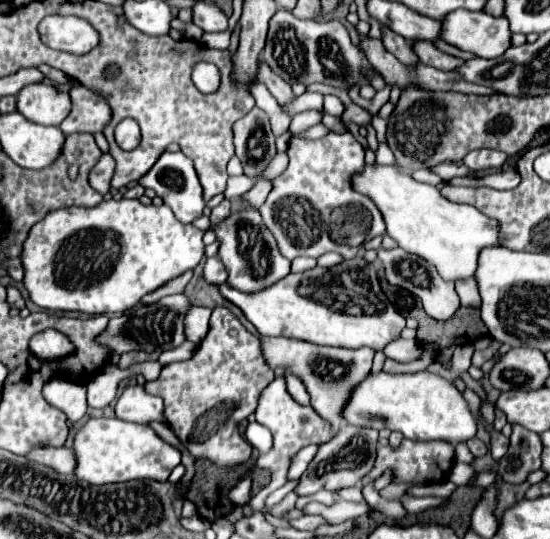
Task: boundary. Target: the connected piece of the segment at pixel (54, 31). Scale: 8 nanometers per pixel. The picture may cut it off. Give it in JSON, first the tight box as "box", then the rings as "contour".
{"box":[38,16,98,54],"contour":[[[46,16],[38,24],[40,40],[52,48],[70,54],[86,54],[98,46],[98,30],[78,16]]]}

